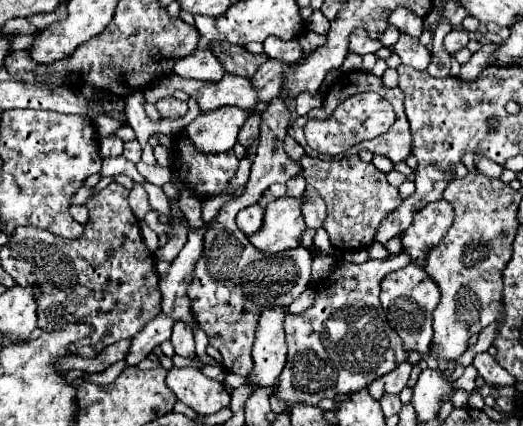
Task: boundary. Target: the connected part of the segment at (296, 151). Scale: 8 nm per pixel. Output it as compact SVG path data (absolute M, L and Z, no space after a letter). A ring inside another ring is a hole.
M286 137L286 141L284 141L284 149L286 149L288 157L292 157L292 161L296 161L296 163L300 163L300 159L304 157L304 149L290 137Z

